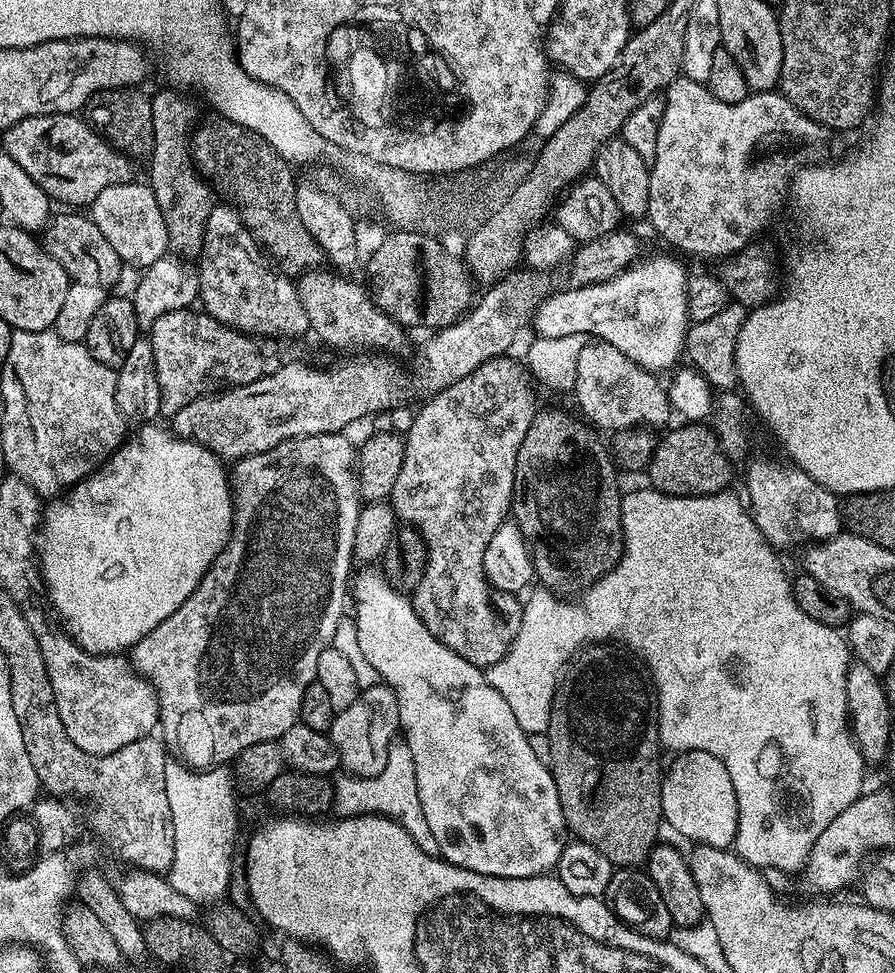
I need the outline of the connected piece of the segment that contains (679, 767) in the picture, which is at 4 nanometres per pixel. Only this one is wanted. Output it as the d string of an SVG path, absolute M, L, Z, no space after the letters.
M702 750L682 752L671 757L672 765L667 765L660 781L663 819L680 836L692 840L696 844L705 844L711 848L731 849L736 843L738 830L738 798L734 794L734 782L730 782L730 770L714 754L706 754Z

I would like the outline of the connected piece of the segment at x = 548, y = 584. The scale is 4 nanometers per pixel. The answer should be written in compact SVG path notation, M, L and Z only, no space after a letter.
M537 411L532 417L530 430L526 430L526 438L522 438L522 450L518 450L518 462L516 463L518 498L512 501L511 515L514 517L514 522L520 527L520 532L524 535L525 540L529 542L537 540L544 547L544 552L548 556L539 556L538 554L533 557L534 576L537 581L540 579L539 583L553 594L576 594L588 588L595 580L604 577L620 561L620 555L624 553L624 531L622 530L622 510L620 509L622 491L620 492L619 486L616 485L618 469L610 459L609 453L605 449L604 452L600 449L600 444L596 441L595 436L597 433L587 423L577 420L568 412Z

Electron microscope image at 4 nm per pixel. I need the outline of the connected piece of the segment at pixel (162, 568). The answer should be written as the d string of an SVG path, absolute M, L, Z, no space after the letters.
M156 422L139 425L133 431L136 433L133 436L131 433L100 469L91 472L86 479L79 480L72 489L65 491L59 498L53 499L49 503L52 505L49 508L47 505L42 512L38 529L38 567L42 584L45 589L48 587L48 600L60 615L59 623L67 629L72 639L88 652L120 654L125 650L131 650L146 633L154 630L154 626L158 626L166 618L170 618L170 614L174 614L174 610L178 610L178 606L182 606L182 602L186 602L186 598L194 594L198 582L232 535L234 493L230 487L229 473L220 457L215 456L208 448L203 448L192 440L182 440L167 427L159 428L158 425Z

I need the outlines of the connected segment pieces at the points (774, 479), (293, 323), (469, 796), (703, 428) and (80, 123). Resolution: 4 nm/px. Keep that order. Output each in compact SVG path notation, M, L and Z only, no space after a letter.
M756 460L748 468L746 504L751 511L753 522L758 526L760 535L776 550L792 548L795 544L808 546L813 542L823 542L832 539L833 536L841 535L842 504L837 493L814 482L814 478L810 478L791 463L783 463L779 464L776 460Z
M220 202L210 210L198 263L199 303L218 322L257 337L300 336L309 331L306 310L302 310L295 283L270 266L231 204Z
M368 566L365 572L357 571L350 584L350 596L356 599L356 612L354 619L357 626L357 640L365 654L367 662L374 666L374 670L380 675L381 681L387 684L398 698L398 710L400 711L400 726L402 739L410 746L410 754L414 754L414 770L418 778L418 798L422 802L422 814L426 814L426 822L430 825L430 834L434 834L434 842L438 842L440 856L449 864L457 864L459 868L465 868L471 872L477 872L483 876L497 876L498 878L530 878L531 876L543 876L551 873L559 865L560 855L566 843L566 825L562 806L558 802L558 790L554 786L554 778L547 764L543 764L530 748L529 733L518 726L518 718L514 718L514 710L506 703L506 698L494 690L494 686L488 684L487 675L473 664L468 664L466 658L462 658L454 650L447 648L430 630L426 630L424 623L416 616L416 609L412 601L405 593L395 592L388 584L383 571Z
M684 422L681 425L681 428L676 428L673 432L665 431L665 436L659 437L646 469L646 477L652 483L649 485L663 496L713 496L716 492L725 491L731 485L728 483L732 480L733 461L724 451L715 431L704 422Z
M55 112L49 116L27 116L17 124L8 125L2 132L2 146L6 154L10 154L10 158L14 158L14 162L18 162L18 166L22 166L22 170L26 170L30 178L34 178L36 185L49 198L56 202L61 200L64 206L91 205L92 200L98 198L102 190L106 190L106 186L127 184L133 179L133 161L101 138L87 119L79 120L80 118L79 115L66 112Z

